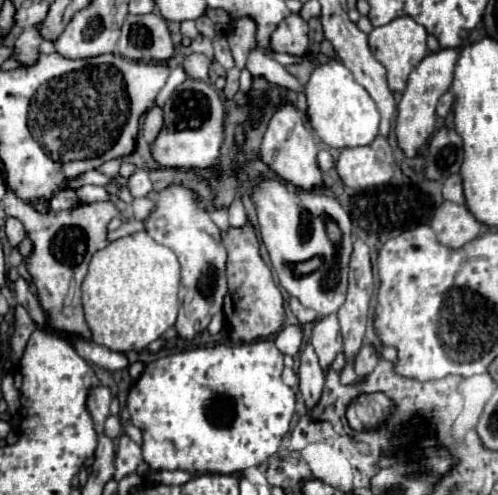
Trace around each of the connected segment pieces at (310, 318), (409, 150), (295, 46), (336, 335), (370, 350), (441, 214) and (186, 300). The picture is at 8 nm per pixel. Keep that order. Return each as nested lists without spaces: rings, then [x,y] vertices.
[[[291,298],[291,310],[293,310],[293,314],[297,316],[297,320],[301,322],[301,324],[307,324],[307,322],[315,322],[317,318],[319,318],[319,314],[315,312],[315,310],[311,310],[311,308],[305,308],[299,300],[295,300],[295,298]]]
[[[441,50],[437,54],[429,54],[411,74],[403,98],[397,106],[397,120],[395,120],[395,136],[399,148],[405,156],[415,158],[417,152],[427,144],[429,136],[435,132],[435,106],[439,98],[449,90],[453,82],[453,68],[457,62],[455,50]]]
[[[297,14],[287,16],[281,20],[281,24],[275,28],[271,34],[271,50],[273,52],[287,52],[287,54],[297,54],[305,56],[309,48],[309,26],[303,18]]]
[[[337,314],[319,318],[315,322],[313,334],[311,334],[311,344],[315,348],[315,354],[319,356],[319,364],[321,364],[323,372],[327,372],[331,362],[335,360],[335,356],[341,352],[341,332],[339,332]]]
[[[365,344],[365,346],[359,350],[359,354],[357,354],[357,358],[355,358],[355,364],[353,364],[357,376],[359,376],[359,378],[369,376],[369,374],[373,372],[373,368],[377,366],[377,362],[379,362],[379,352],[377,352],[377,348],[375,348],[373,344]]]
[[[443,202],[435,210],[431,228],[443,246],[461,248],[477,238],[481,224],[471,216],[471,212],[465,206]]]
[[[169,186],[163,192],[155,194],[157,208],[149,216],[145,230],[149,236],[171,248],[179,258],[179,276],[181,276],[181,290],[179,290],[179,336],[191,340],[193,336],[201,334],[207,324],[211,322],[213,314],[223,308],[223,298],[227,294],[227,274],[225,274],[225,260],[227,252],[221,244],[221,230],[209,218],[207,208],[201,208],[193,190],[183,186]]]

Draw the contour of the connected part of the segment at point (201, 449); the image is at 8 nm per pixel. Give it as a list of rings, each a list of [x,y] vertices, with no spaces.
[[[255,340],[255,342],[229,342],[229,344],[215,344],[215,346],[205,346],[205,348],[195,348],[195,350],[187,350],[187,352],[177,352],[177,354],[169,354],[169,356],[161,356],[153,362],[147,364],[147,368],[143,370],[143,374],[139,376],[139,380],[133,384],[129,398],[127,398],[127,408],[131,414],[131,422],[141,428],[143,432],[143,460],[149,464],[151,470],[185,470],[191,474],[203,474],[203,472],[211,472],[211,474],[237,474],[243,472],[245,468],[251,466],[259,466],[261,462],[265,462],[267,458],[271,458],[279,446],[281,440],[285,438],[285,434],[291,428],[291,420],[295,414],[295,394],[289,386],[283,384],[281,380],[281,372],[283,372],[283,354],[277,350],[277,346],[273,344],[273,340]]]

